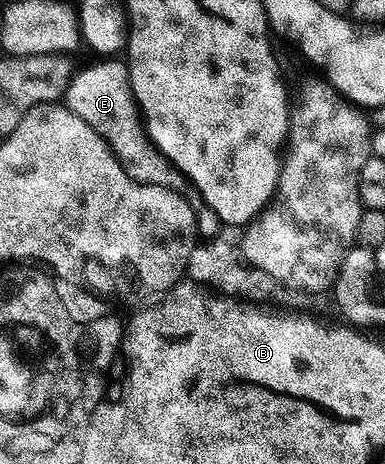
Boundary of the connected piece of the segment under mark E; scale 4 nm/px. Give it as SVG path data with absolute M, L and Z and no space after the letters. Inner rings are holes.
M101 58L96 62L98 64L93 64L90 68L78 67L74 71L63 97L65 107L79 114L79 118L83 118L83 122L87 122L87 126L91 126L91 130L95 130L95 134L99 134L99 138L107 142L107 146L132 180L181 193L197 214L198 233L205 238L217 238L223 231L223 225L215 210L207 206L205 199L189 183L188 178L149 141L149 133L145 130L145 122L131 90L128 63L121 58Z

